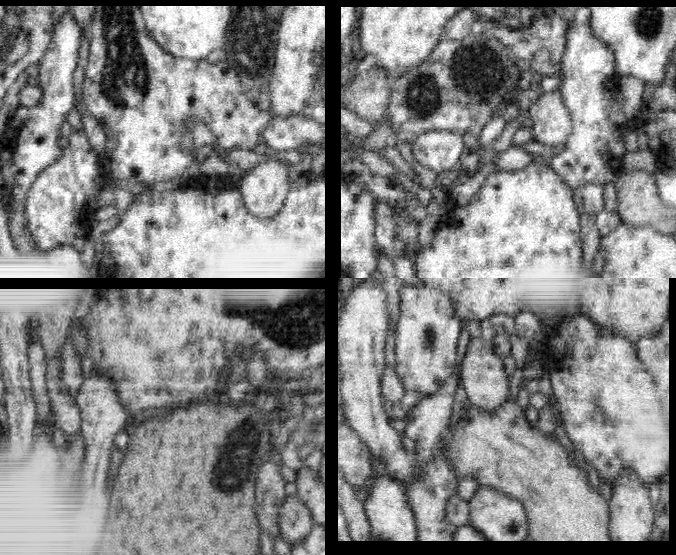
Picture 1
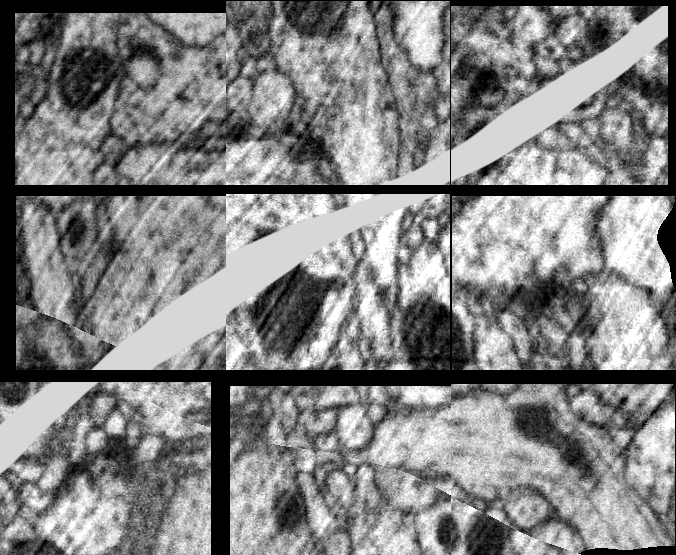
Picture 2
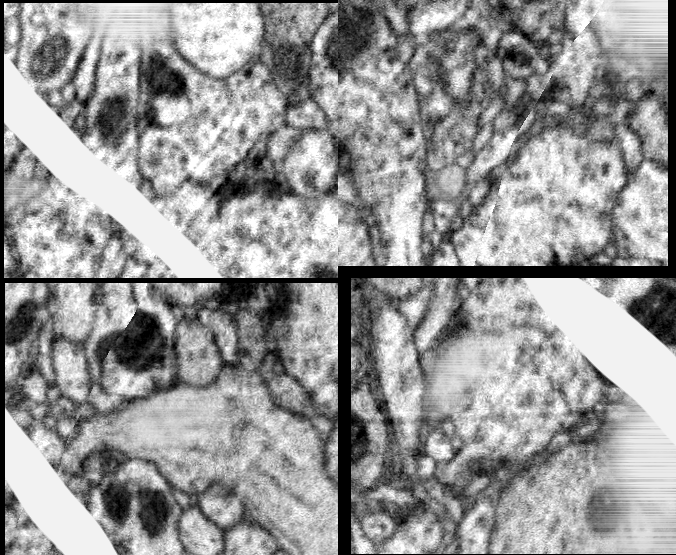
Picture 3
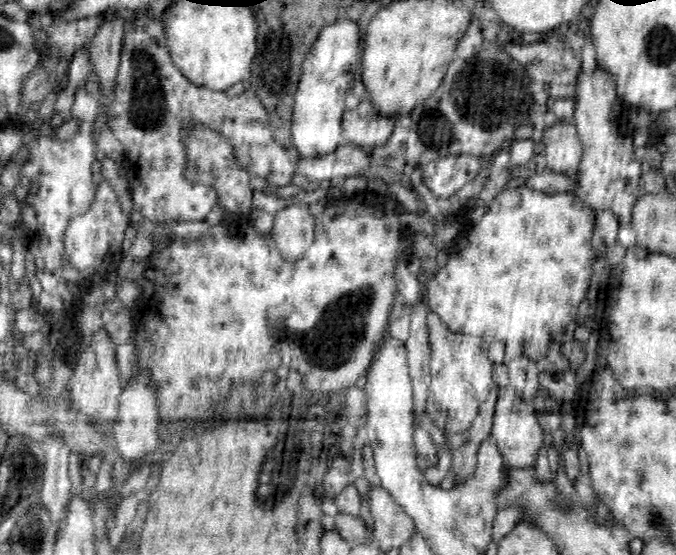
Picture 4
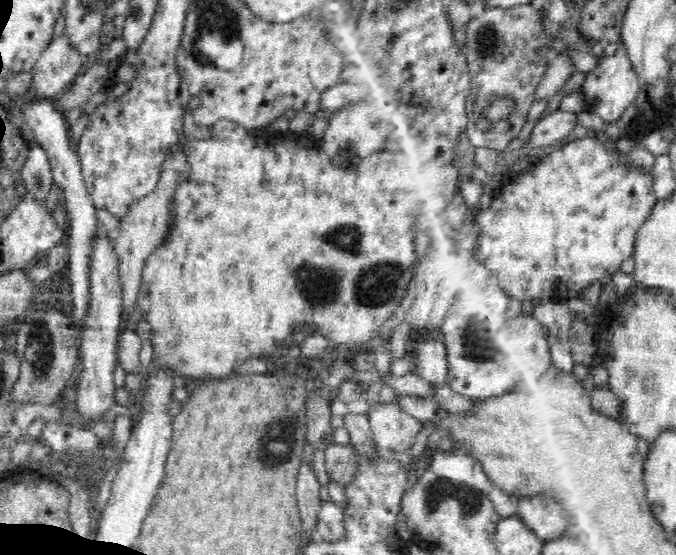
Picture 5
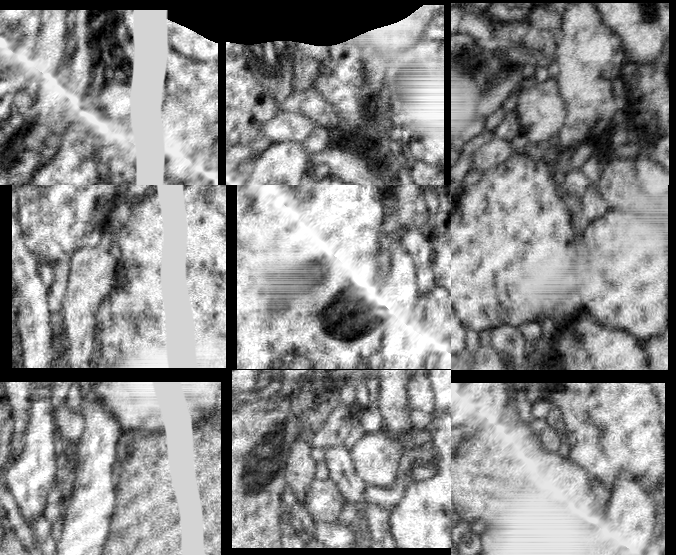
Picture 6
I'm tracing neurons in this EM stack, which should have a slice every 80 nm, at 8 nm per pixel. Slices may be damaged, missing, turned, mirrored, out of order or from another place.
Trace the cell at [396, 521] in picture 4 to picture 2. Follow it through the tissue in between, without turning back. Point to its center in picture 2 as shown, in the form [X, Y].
[354, 429]

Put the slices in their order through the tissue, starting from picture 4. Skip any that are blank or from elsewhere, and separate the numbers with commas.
4, 1, 6, 5, 3, 2

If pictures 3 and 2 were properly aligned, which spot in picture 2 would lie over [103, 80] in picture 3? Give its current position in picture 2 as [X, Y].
[76, 36]

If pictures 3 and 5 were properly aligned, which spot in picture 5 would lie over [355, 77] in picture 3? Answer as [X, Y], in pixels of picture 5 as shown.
[410, 48]

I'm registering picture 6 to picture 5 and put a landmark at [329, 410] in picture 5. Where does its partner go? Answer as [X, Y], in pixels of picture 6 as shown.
[305, 443]

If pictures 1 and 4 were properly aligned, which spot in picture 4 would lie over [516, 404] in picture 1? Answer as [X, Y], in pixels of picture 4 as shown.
[544, 451]

